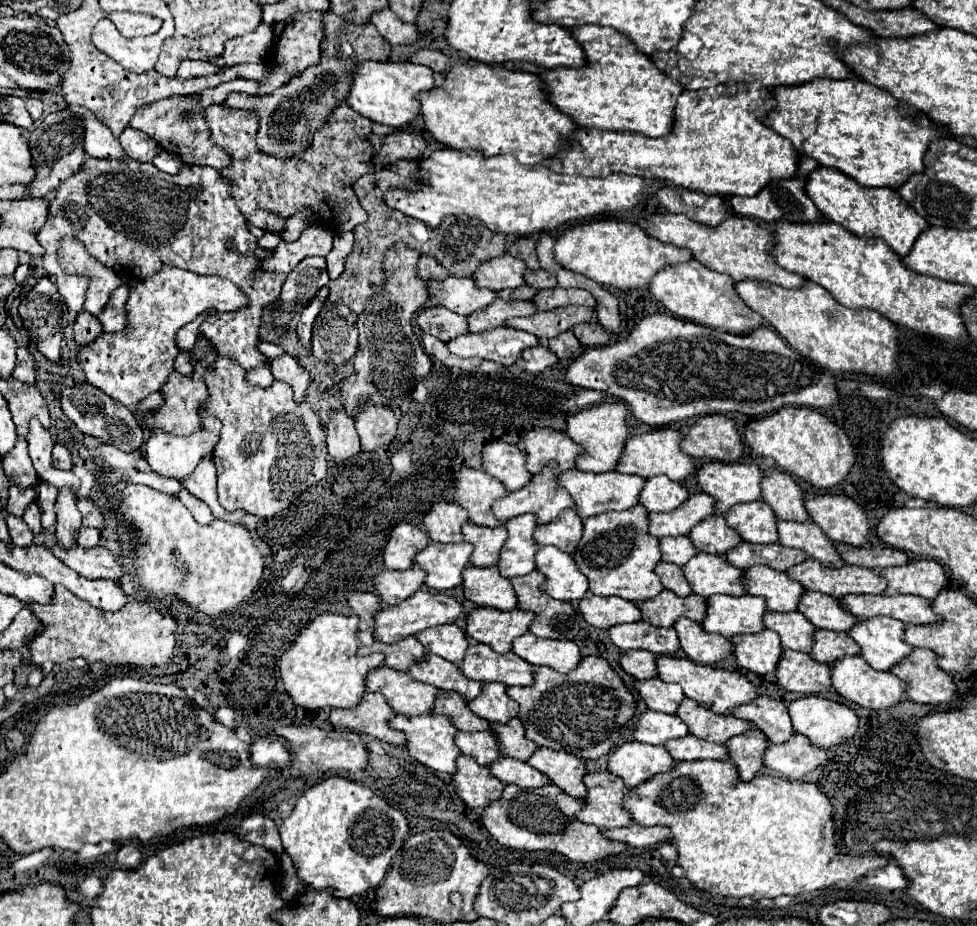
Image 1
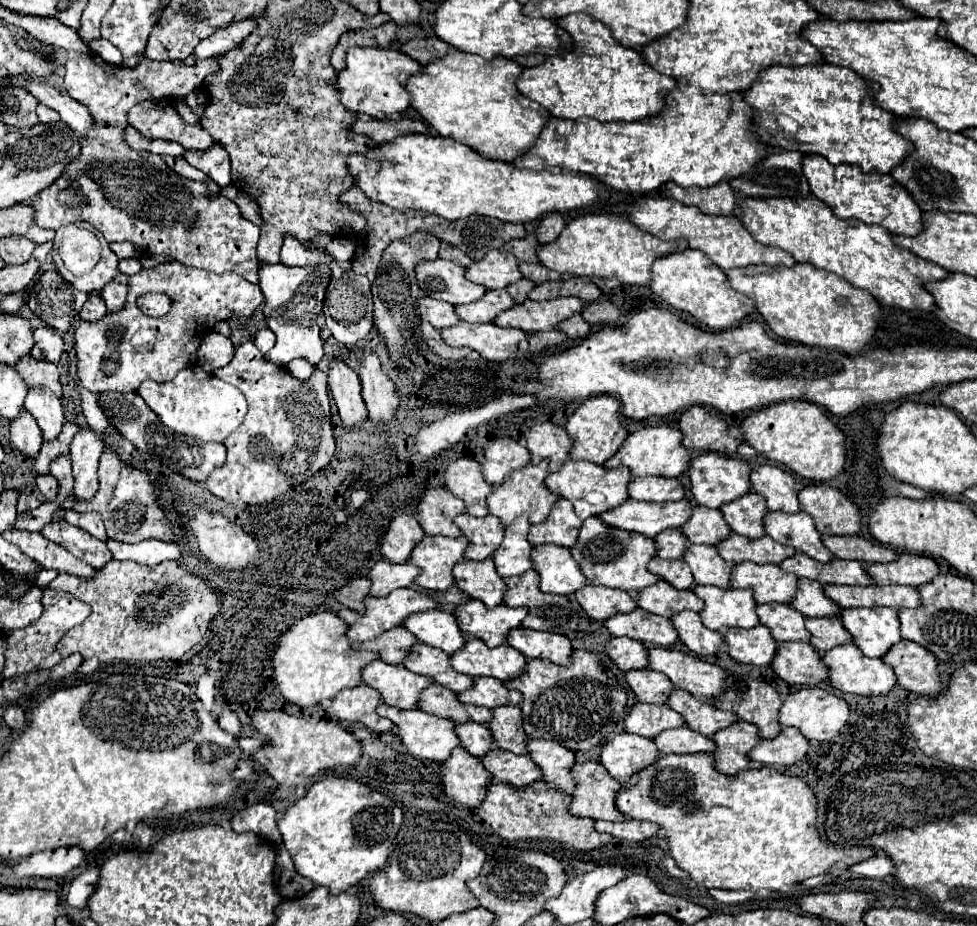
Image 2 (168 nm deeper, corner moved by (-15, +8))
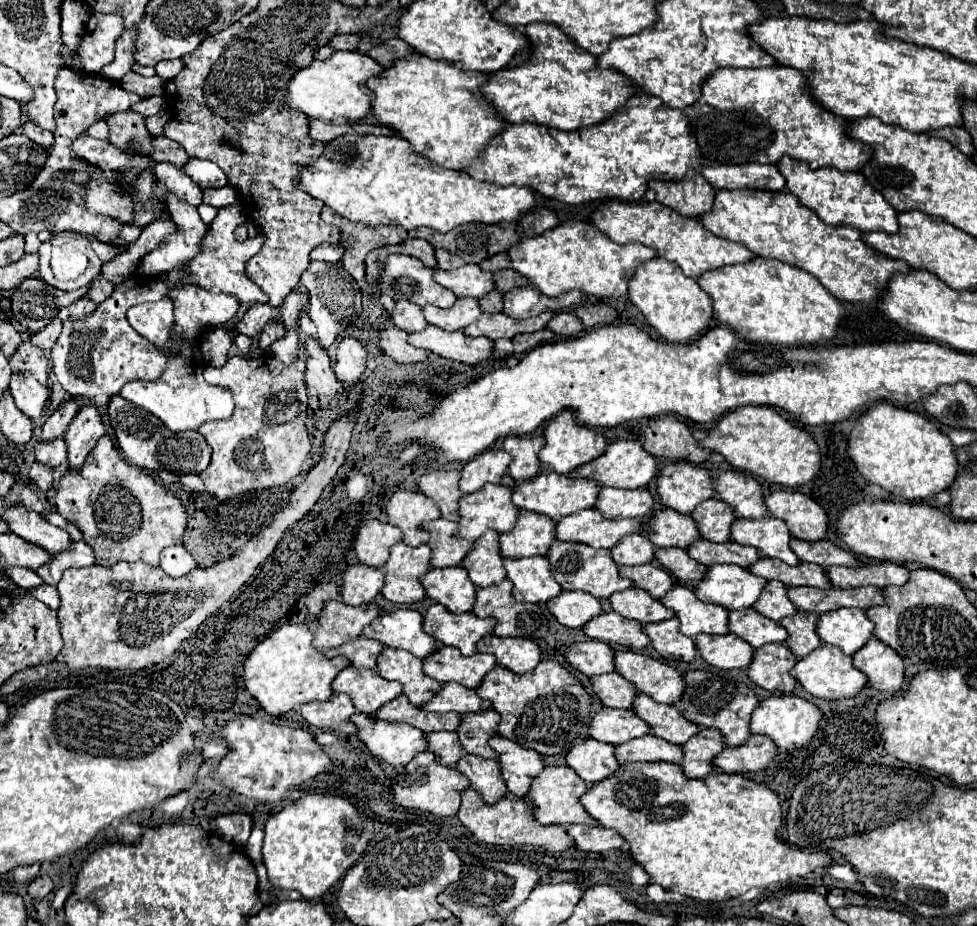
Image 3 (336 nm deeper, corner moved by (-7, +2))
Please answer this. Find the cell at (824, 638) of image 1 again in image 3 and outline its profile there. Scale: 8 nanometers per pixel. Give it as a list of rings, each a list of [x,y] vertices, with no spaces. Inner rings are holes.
[[[797,611],[793,617],[785,617],[779,621],[789,633],[785,645],[791,649],[791,653],[795,653],[795,657],[805,657],[821,645],[821,639],[815,633],[817,617],[817,613]]]

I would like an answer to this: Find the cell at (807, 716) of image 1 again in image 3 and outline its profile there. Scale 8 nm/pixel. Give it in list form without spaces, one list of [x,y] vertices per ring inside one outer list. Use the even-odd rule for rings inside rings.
[[[773,695],[763,699],[751,715],[751,733],[769,737],[779,749],[793,751],[795,747],[803,747],[807,741],[811,741],[811,735],[815,735],[815,729],[819,725],[819,717],[819,709],[805,699],[793,695]]]

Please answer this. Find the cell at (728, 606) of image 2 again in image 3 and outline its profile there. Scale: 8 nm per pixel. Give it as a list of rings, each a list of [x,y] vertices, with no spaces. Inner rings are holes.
[[[675,585],[659,599],[667,609],[675,611],[675,617],[681,621],[679,631],[683,635],[695,637],[699,633],[723,635],[727,633],[727,611],[721,605],[703,603],[691,595],[689,587]]]

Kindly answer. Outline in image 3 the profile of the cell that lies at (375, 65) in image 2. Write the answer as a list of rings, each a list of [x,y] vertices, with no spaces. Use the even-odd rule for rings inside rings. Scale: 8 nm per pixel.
[[[337,51],[329,59],[315,59],[311,65],[297,71],[287,85],[285,103],[291,109],[303,111],[309,119],[357,121],[371,113],[371,103],[367,101],[367,95],[359,89],[359,85],[363,85],[363,81],[367,81],[369,77],[379,75],[381,71],[383,67],[379,67],[377,61],[359,51]]]

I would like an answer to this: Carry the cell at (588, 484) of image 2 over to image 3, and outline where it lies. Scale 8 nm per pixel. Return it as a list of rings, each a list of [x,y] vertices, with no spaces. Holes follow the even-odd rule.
[[[539,473],[537,477],[515,485],[511,501],[521,511],[541,513],[553,521],[559,521],[559,517],[567,517],[567,513],[575,513],[595,505],[595,493],[599,493],[599,485],[595,485],[595,481],[591,479],[571,479],[557,473]]]

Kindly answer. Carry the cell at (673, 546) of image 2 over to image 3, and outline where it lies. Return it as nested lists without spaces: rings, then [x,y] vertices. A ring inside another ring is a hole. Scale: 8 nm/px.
[[[633,533],[633,535],[623,537],[611,549],[611,557],[619,567],[621,565],[643,565],[643,563],[653,561],[653,551],[655,551],[655,547],[647,541],[645,535]]]

